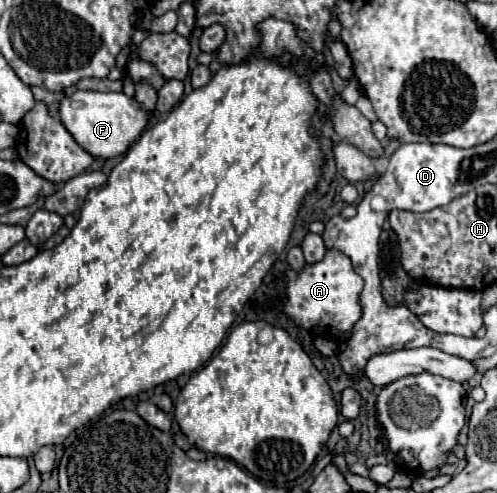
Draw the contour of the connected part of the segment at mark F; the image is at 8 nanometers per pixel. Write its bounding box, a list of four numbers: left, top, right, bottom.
[59,92,151,158]

